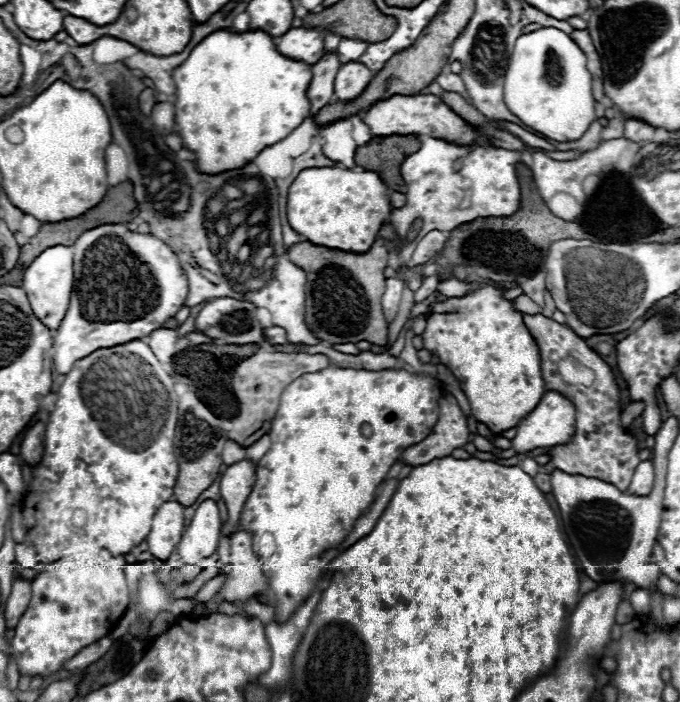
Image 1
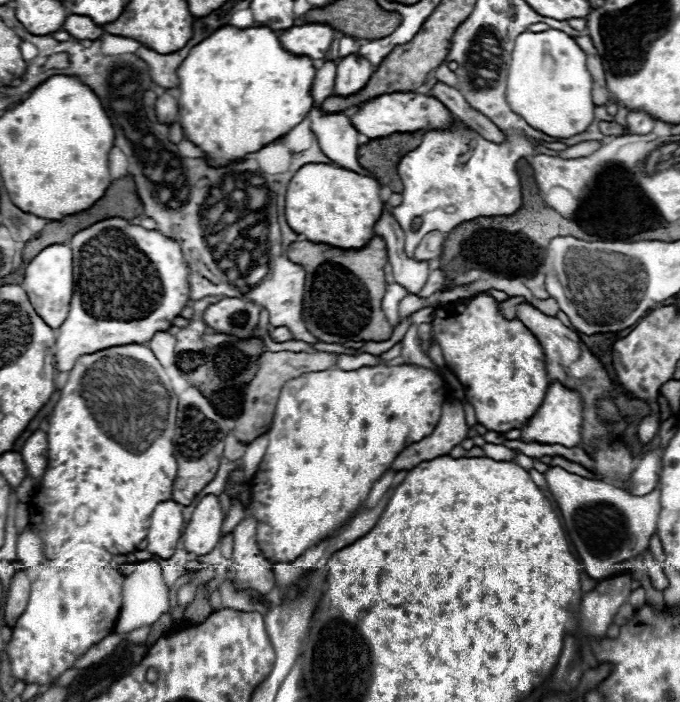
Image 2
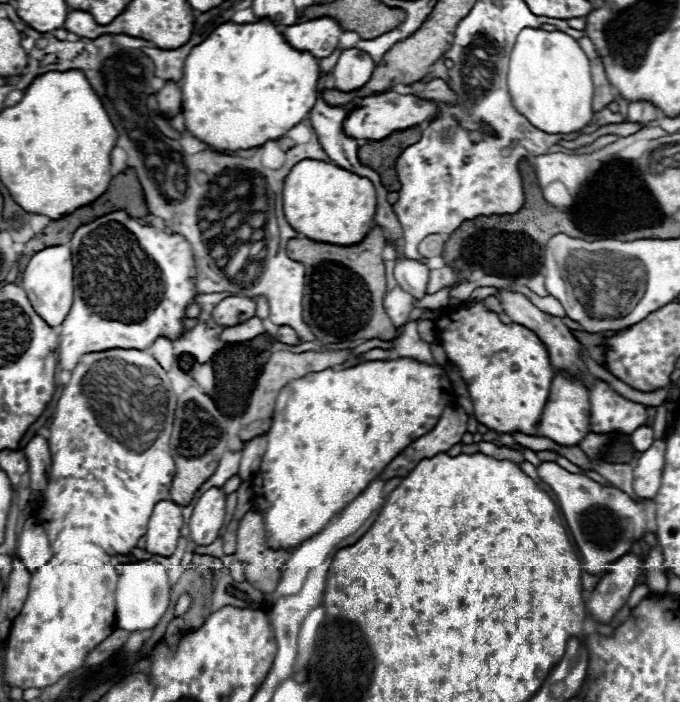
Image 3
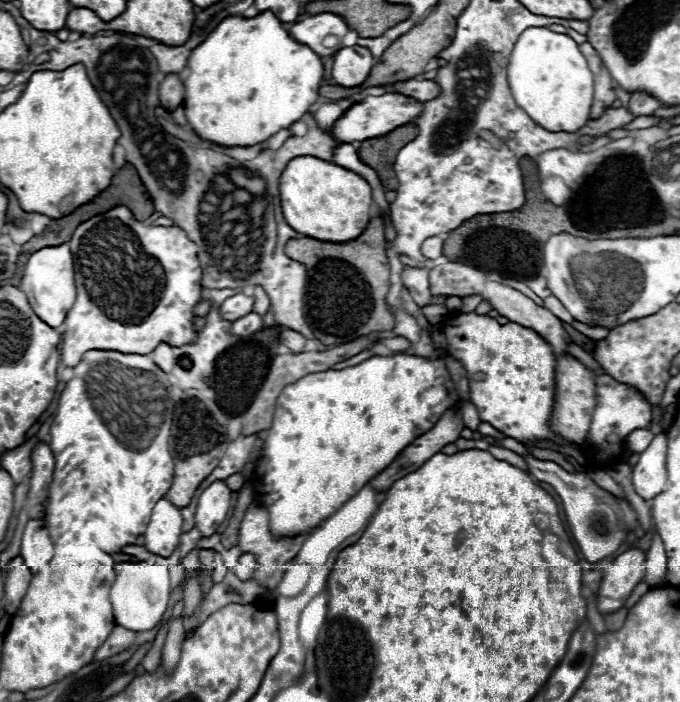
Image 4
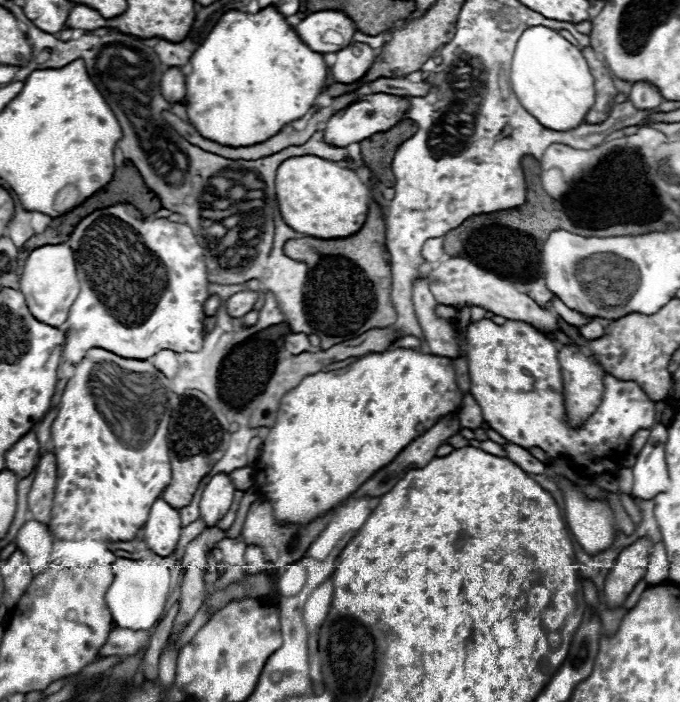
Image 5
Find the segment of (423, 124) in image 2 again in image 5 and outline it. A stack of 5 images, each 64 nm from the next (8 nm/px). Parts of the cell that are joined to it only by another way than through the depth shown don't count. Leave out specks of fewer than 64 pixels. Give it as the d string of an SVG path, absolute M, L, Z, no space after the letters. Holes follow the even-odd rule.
M372 94L370 100L360 100L350 104L348 108L336 112L324 130L324 138L328 144L332 146L342 146L346 148L352 142L362 142L378 132L386 132L392 126L396 126L400 120L406 118L406 112L410 110L410 102L402 96L394 96L394 94Z

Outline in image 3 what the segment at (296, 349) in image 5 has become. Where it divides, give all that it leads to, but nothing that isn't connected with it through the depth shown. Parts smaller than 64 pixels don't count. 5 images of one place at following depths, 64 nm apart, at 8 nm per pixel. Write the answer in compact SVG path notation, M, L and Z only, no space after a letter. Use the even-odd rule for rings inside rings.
M280 326L278 332L274 334L274 338L276 338L278 342L282 342L282 344L288 344L288 346L300 344L300 338L296 336L296 332L294 332L290 326Z

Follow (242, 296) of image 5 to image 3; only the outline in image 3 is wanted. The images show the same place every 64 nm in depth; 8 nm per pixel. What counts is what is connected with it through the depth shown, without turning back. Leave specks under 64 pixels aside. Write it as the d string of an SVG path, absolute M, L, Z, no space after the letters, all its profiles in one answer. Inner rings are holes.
M228 296L220 304L216 304L212 310L214 322L224 328L236 326L254 316L256 316L256 302L250 298L240 298L240 296Z

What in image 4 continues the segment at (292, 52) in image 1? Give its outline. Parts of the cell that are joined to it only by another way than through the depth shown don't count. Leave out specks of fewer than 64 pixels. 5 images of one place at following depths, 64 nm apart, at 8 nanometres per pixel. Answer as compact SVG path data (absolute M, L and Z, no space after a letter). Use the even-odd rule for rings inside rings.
M324 12L324 14L310 16L302 22L296 22L294 26L288 28L288 32L298 44L308 46L318 56L330 56L330 54L336 54L340 50L338 42L350 32L350 28L346 26L346 22L340 16ZM330 36L336 38L336 44L328 48L328 46L324 46L324 40Z

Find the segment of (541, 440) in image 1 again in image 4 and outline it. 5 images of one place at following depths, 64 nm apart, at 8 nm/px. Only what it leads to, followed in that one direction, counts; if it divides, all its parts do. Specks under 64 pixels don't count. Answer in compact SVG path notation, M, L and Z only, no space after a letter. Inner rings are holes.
M560 358L556 364L556 396L554 396L554 410L550 418L550 428L554 434L562 436L568 442L580 444L590 428L590 418L594 412L594 380L596 374L590 372L586 366L582 366L576 358Z

